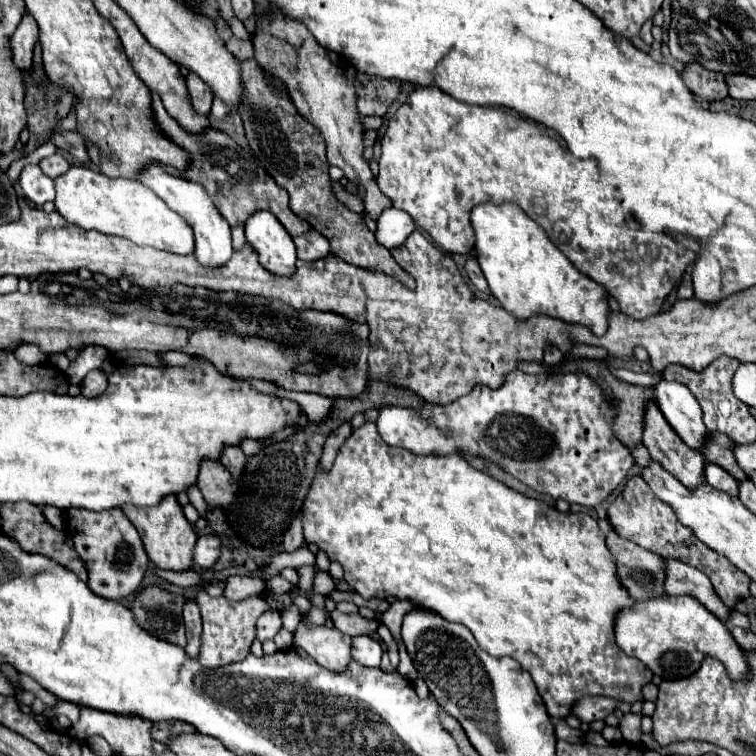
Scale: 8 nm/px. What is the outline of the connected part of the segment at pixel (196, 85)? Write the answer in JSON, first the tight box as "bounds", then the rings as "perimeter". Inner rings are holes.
{"bounds":[186,73,212,115],"perimeter":[[[188,73],[186,83],[188,83],[190,103],[192,103],[194,111],[198,115],[208,115],[210,107],[212,107],[212,91],[208,89],[208,85],[204,81],[200,81],[200,77],[196,77],[194,73]]]}

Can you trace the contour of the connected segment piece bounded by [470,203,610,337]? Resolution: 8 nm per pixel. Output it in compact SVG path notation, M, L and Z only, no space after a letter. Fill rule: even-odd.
M482 203L470 213L472 229L476 235L476 259L490 285L490 293L512 315L526 319L544 313L568 323L580 323L600 337L608 327L606 315L608 293L602 285L582 275L570 259L546 237L544 229L528 219L516 203Z

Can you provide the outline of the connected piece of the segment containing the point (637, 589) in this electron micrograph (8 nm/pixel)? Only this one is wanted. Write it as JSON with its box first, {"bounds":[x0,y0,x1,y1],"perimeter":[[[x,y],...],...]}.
{"bounds":[606,529,664,599],"perimeter":[[[614,529],[606,533],[606,547],[616,559],[618,581],[632,599],[656,597],[656,593],[664,591],[664,565],[660,555],[618,537]]]}

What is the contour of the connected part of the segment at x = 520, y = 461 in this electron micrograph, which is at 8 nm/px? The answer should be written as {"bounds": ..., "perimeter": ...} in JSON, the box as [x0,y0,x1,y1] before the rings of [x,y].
{"bounds":[376,369,634,507],"perimeter":[[[514,369],[512,373],[508,373],[504,385],[500,389],[488,389],[488,387],[482,387],[478,385],[476,389],[472,389],[472,393],[448,403],[448,405],[428,405],[424,409],[424,413],[418,413],[418,411],[412,411],[412,409],[406,409],[406,407],[396,407],[396,405],[384,405],[378,409],[378,419],[376,419],[376,425],[378,425],[378,433],[382,435],[384,441],[388,441],[388,445],[394,445],[394,447],[406,447],[414,453],[420,453],[420,455],[428,455],[428,453],[440,453],[440,455],[448,455],[448,453],[454,453],[454,451],[470,451],[474,455],[480,455],[480,457],[488,457],[490,461],[496,461],[496,465],[504,467],[512,477],[520,479],[522,483],[526,483],[528,487],[532,487],[534,491],[538,493],[548,493],[552,495],[554,499],[564,499],[568,503],[580,503],[584,507],[596,507],[606,495],[610,495],[618,485],[620,481],[626,477],[628,469],[634,465],[632,461],[632,455],[630,455],[630,449],[624,447],[614,435],[612,435],[612,427],[610,427],[610,419],[614,417],[614,411],[606,399],[606,395],[602,393],[602,389],[598,389],[598,385],[588,379],[588,375],[582,375],[582,373],[572,373],[572,375],[526,375],[518,369]]]}

